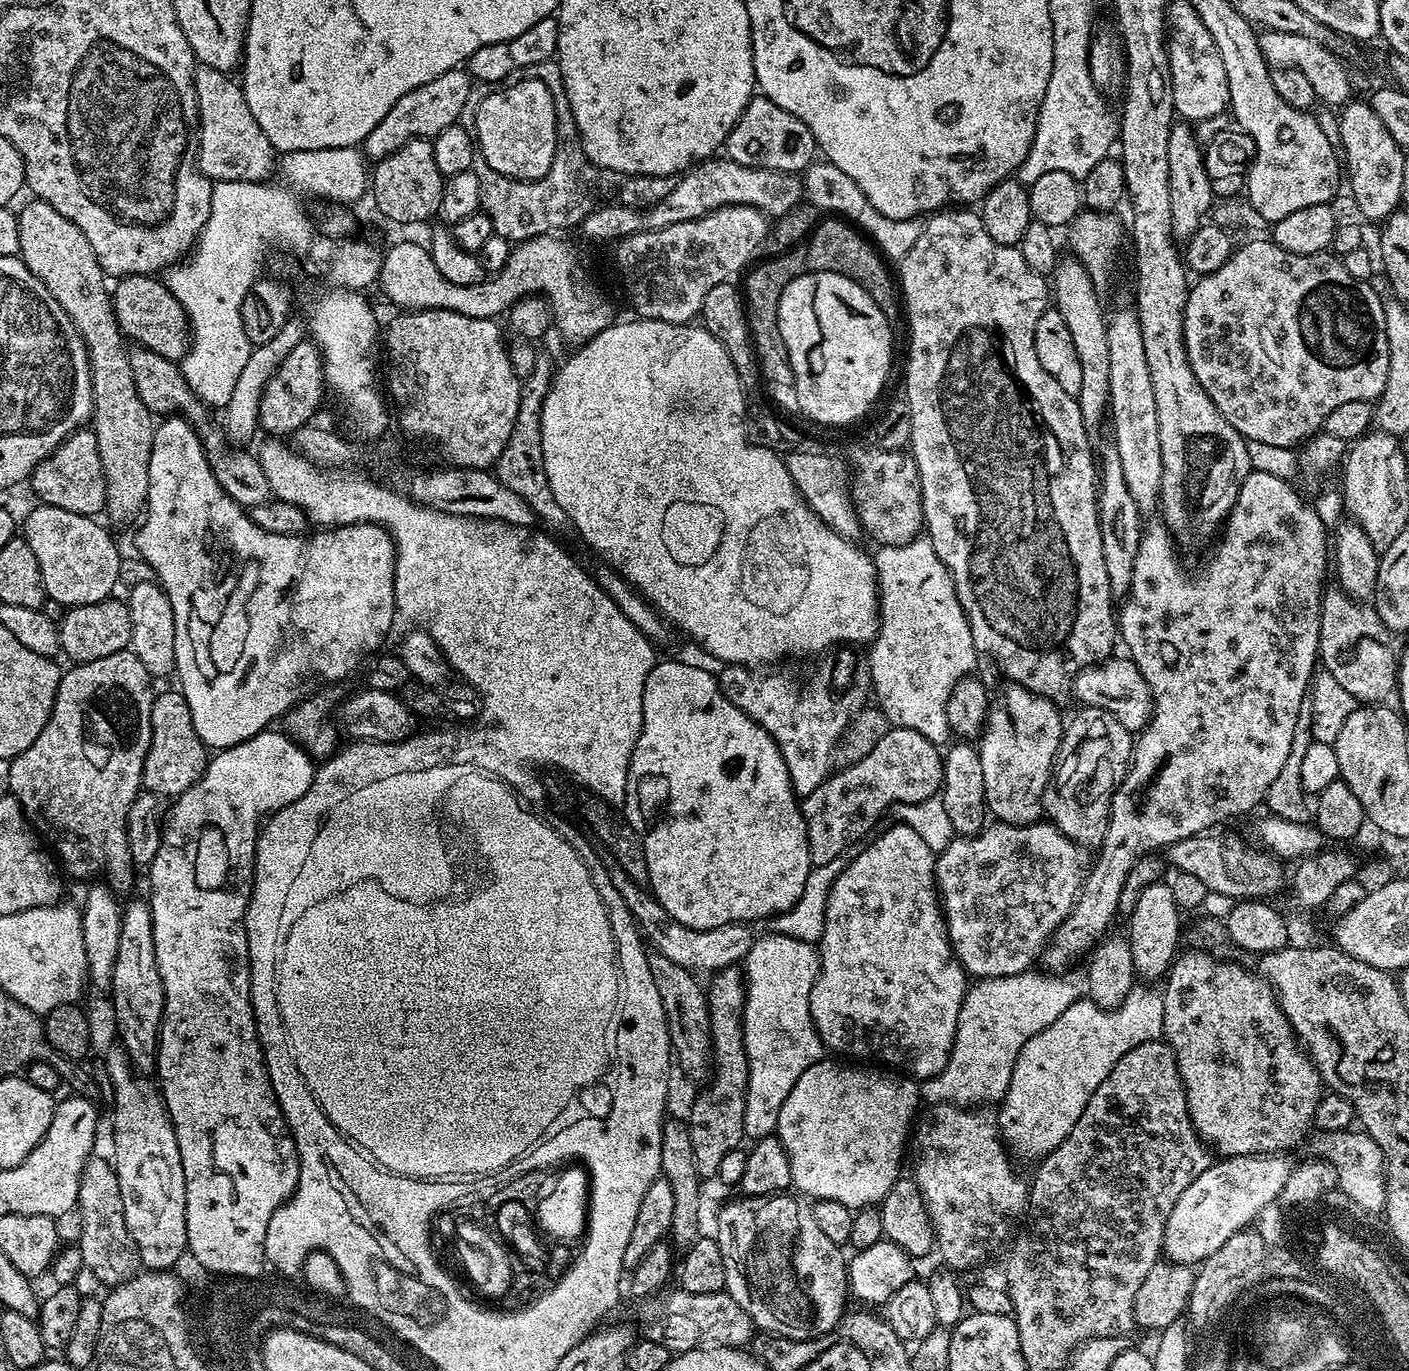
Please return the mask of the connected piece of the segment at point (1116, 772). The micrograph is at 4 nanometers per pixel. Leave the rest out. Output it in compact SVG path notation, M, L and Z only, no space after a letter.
M1087 706L1081 707L1079 709L1081 712L1077 714L1076 717L1071 721L1067 721L1066 727L1064 729L1064 740L1070 742L1070 740L1080 740L1072 749L1065 751L1063 753L1062 759L1055 765L1054 775L1050 781L1050 787L1044 794L1044 811L1046 813L1047 819L1051 823L1056 825L1056 828L1066 839L1073 840L1076 847L1081 850L1087 850L1087 848L1092 848L1092 850L1099 849L1100 845L1104 842L1104 835L1108 829L1108 815L1112 812L1112 795L1115 794L1117 788L1124 781L1124 775L1128 773L1128 766L1132 763L1132 754L1134 751L1134 736L1126 730L1126 726L1122 726L1122 722L1118 722L1118 718L1114 718L1114 714L1110 714L1106 710L1098 710L1097 708L1090 708Z

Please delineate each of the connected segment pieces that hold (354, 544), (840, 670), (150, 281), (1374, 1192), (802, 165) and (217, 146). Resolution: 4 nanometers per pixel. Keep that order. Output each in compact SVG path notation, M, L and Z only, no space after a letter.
M180 414L161 419L152 433L150 486L143 520L144 525L136 536L135 551L141 560L152 567L155 579L170 598L170 606L174 610L175 675L180 676L178 688L184 693L186 702L190 706L190 714L194 718L194 730L198 730L198 738L202 738L202 742L209 749L223 750L254 738L259 732L275 725L272 723L276 719L277 723L287 716L288 711L296 707L301 700L313 695L319 689L316 687L323 680L332 684L335 680L346 679L359 666L364 652L375 653L380 648L378 646L383 642L384 635L391 630L392 623L398 620L394 590L396 542L387 527L379 524L342 524L316 530L320 532L314 533L313 536L308 536L309 534L287 536L270 534L262 530L262 526L255 524L251 515L234 498L228 496L215 480L201 433Z
M840 646L835 650L829 651L827 654L821 655L815 661L816 665L812 669L808 668L784 668L781 672L772 672L776 670L768 670L765 676L759 676L759 671L753 670L751 667L743 664L730 664L721 667L721 672L718 672L718 679L720 681L720 688L726 694L726 698L730 698L730 702L734 702L734 706L738 706L738 710L742 710L742 714L746 714L758 726L762 726L762 730L766 730L766 734L770 734L770 738L778 746L778 750L782 754L782 762L786 764L788 771L788 778L792 783L792 790L796 793L797 797L803 798L810 795L814 790L818 790L820 783L828 779L830 769L833 767L832 751L835 750L836 743L842 738L843 732L850 726L852 719L859 714L862 709L866 707L870 700L870 689L872 688L872 678L868 671L868 665L863 659L860 660L852 652L853 649L848 646Z
M126 276L119 281L120 284L114 288L114 303L116 306L116 320L120 323L120 330L129 341L134 341L139 347L148 348L154 354L175 362L183 361L184 355L188 353L190 343L190 325L188 314L178 298L168 289L167 283L156 276Z
M1345 1130L1343 1132L1326 1132L1317 1135L1315 1155L1326 1160L1336 1171L1336 1183L1339 1191L1344 1191L1344 1196L1361 1213L1380 1214L1384 1211L1386 1202L1386 1182L1384 1181L1384 1155L1363 1130Z
M763 94L753 95L726 141L727 159L742 166L775 172L803 173L813 162L817 152L816 139L812 137L808 127L794 114L782 110L782 106Z
M197 67L194 86L196 87L196 101L200 115L200 141L198 142L198 158L200 168L209 180L229 180L230 182L264 182L278 164L278 153L273 148L270 138L262 134L262 126L254 122L254 114L250 114L250 106L246 106L244 89L239 83L232 81L233 77L222 70Z

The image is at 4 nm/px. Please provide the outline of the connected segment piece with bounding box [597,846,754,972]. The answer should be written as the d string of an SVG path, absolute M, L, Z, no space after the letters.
M599 847L597 852L602 866L605 867L610 877L610 882L613 883L618 894L622 895L622 900L626 903L632 916L635 917L637 925L649 945L658 949L672 962L689 970L717 972L723 968L733 967L741 963L744 957L748 955L754 943L754 936L751 936L747 925L727 924L726 926L715 927L714 930L704 931L682 926L680 922L666 914L666 910L657 902L655 896L645 887L631 880L607 847Z

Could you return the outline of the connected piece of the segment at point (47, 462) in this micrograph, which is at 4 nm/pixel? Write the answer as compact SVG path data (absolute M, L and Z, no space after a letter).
M91 427L79 428L61 442L38 465L30 477L35 498L41 504L58 506L74 514L99 517L106 502L106 482L102 470L102 458L98 454L98 438Z

